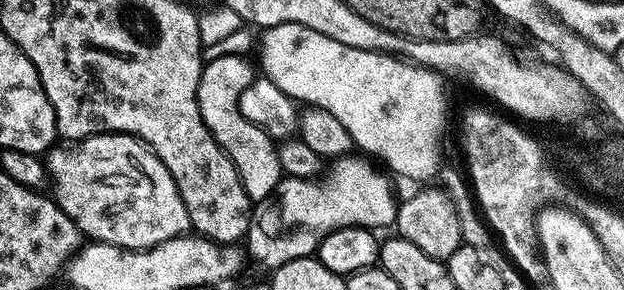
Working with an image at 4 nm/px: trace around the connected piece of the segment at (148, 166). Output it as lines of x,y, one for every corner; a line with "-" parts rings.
94,133
94,135
83,141
59,143
46,154
45,166
46,176
49,178
50,184
55,184
53,200
59,204
61,211
65,211
65,215
69,215
69,219
73,219
73,223
79,229
80,234
84,238
89,237
87,239
92,242
116,245
122,249
151,249
154,245
160,245
174,237
182,237
191,229
189,211
185,211
185,203
177,191
177,183
173,183
173,175
169,175
165,163
161,163
159,156
149,146
144,145
138,137
131,137
128,133

